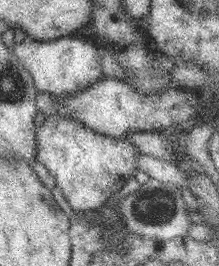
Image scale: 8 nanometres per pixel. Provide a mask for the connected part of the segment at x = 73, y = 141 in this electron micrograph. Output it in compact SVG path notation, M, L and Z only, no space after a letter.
M55 114L47 117L36 132L36 141L37 161L54 176L75 212L101 208L131 180L141 153L130 140L99 134L72 118Z

